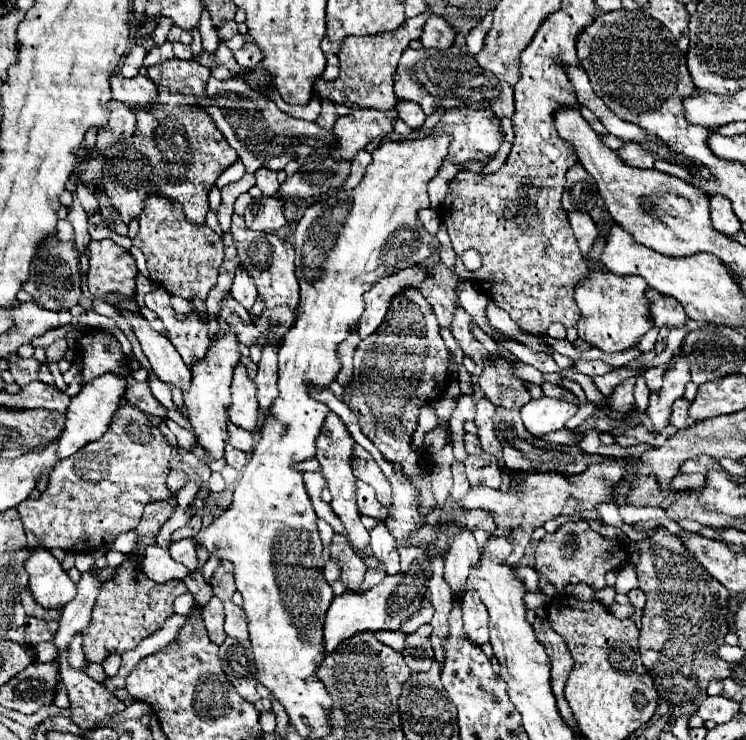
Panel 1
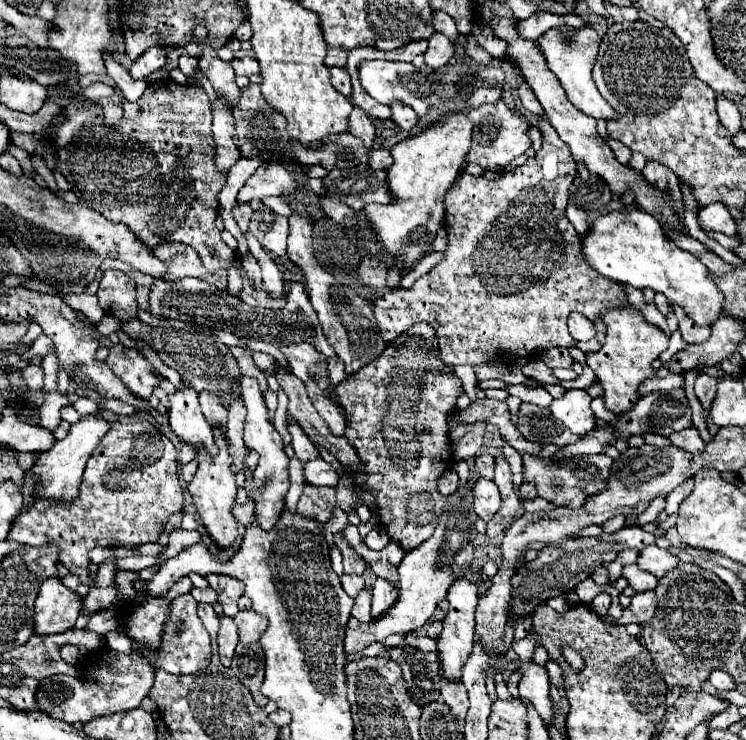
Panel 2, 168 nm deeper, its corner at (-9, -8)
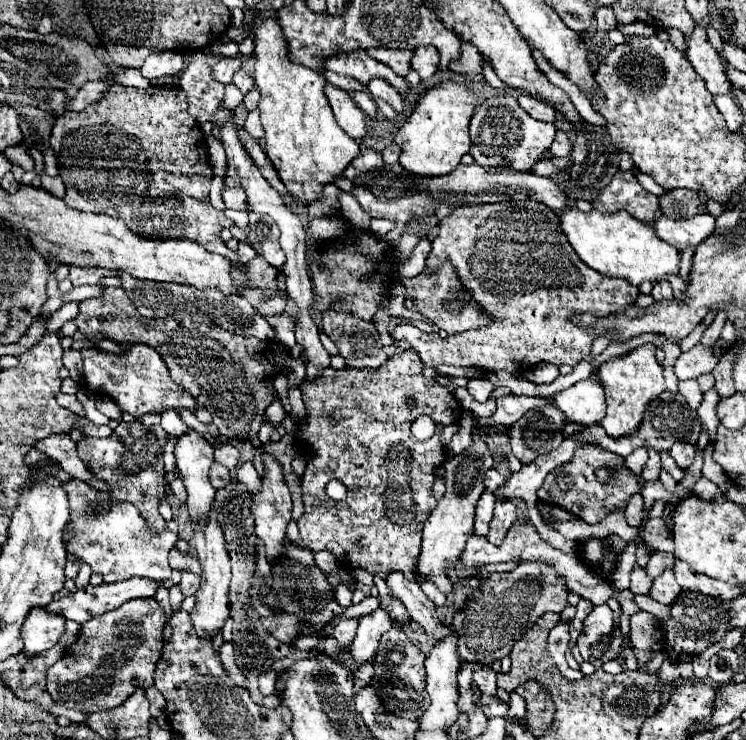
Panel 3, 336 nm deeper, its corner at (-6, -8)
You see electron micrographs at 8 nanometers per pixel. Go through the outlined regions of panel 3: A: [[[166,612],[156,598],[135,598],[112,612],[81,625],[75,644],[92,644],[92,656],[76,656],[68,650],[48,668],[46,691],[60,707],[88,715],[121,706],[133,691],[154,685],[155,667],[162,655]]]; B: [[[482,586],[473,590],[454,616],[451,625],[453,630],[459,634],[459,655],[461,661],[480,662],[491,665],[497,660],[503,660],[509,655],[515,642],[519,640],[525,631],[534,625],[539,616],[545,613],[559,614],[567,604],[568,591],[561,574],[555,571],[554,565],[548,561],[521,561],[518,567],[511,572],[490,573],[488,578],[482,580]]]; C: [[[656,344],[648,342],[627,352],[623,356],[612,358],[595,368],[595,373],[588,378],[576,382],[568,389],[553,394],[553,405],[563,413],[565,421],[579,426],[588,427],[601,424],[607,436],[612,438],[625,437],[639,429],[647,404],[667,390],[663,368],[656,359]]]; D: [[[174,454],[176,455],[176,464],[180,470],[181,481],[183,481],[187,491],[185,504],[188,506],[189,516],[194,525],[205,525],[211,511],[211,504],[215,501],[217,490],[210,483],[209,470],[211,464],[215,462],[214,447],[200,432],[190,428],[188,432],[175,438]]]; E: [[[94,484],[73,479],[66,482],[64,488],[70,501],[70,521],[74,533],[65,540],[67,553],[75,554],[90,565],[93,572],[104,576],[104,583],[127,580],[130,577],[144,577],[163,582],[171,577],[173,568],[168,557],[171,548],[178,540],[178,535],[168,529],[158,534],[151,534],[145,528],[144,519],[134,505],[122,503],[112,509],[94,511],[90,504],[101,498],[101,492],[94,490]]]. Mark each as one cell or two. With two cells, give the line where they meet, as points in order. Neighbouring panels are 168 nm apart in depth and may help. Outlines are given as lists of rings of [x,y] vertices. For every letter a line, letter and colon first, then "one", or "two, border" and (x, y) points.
A: one
B: one
C: two, border (594, 374), (601, 381), (606, 405), (606, 411), (599, 423)
D: one
E: one

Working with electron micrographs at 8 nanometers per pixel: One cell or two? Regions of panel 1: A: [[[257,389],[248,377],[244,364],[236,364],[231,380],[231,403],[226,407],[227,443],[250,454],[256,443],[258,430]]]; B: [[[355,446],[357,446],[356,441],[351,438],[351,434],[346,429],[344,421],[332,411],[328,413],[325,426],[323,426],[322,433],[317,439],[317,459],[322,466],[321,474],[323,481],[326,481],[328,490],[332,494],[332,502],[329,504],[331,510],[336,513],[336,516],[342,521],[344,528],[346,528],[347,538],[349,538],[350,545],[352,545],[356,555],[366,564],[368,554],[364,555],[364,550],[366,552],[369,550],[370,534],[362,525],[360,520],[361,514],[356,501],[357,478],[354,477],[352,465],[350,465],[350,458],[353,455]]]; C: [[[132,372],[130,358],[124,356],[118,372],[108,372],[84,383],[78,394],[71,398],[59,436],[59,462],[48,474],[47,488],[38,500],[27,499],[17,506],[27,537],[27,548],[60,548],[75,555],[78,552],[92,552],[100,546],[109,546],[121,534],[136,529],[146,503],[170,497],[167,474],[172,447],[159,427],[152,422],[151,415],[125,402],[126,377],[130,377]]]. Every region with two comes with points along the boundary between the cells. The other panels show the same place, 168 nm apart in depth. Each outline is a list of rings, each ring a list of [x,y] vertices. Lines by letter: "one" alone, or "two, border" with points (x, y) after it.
A: two, border (228, 419), (236, 425), (255, 432)
B: one
C: two, border (124, 401), (113, 413), (105, 431), (99, 437), (87, 442), (74, 453), (59, 460)

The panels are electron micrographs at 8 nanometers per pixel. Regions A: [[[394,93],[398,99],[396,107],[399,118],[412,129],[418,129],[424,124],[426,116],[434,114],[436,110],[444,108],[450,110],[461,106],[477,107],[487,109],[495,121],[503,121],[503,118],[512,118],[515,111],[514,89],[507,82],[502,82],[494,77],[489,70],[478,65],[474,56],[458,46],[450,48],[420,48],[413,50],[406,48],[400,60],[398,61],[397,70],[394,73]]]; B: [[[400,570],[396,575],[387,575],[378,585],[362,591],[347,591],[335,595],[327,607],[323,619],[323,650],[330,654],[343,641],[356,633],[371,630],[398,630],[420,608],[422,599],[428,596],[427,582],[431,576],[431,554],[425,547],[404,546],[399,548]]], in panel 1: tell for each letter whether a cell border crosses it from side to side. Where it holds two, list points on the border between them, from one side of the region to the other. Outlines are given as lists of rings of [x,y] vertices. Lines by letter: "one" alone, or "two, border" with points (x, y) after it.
A: two, border (398, 101), (414, 101), (426, 115)
B: one

